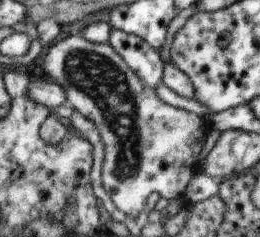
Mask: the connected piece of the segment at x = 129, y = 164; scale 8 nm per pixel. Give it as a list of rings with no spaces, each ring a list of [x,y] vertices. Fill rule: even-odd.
[[[80,34],[61,37],[46,48],[42,73],[64,90],[68,106],[90,120],[98,130],[100,142],[104,145],[101,157],[102,190],[106,191],[120,212],[138,216],[144,210],[147,199],[155,193],[167,200],[182,197],[184,188],[198,170],[200,151],[205,141],[206,130],[196,114],[164,104],[154,89],[142,83],[110,44],[92,43]]]

